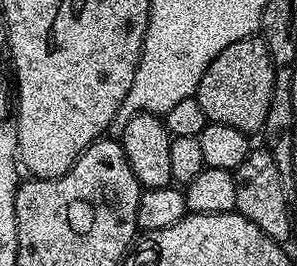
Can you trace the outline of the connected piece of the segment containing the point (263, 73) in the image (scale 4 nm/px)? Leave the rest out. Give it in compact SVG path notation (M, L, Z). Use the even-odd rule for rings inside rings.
M250 35L233 45L225 45L221 53L205 69L194 98L205 109L205 117L212 123L233 125L248 133L262 132L265 113L269 113L269 101L273 93L275 63L262 37Z

